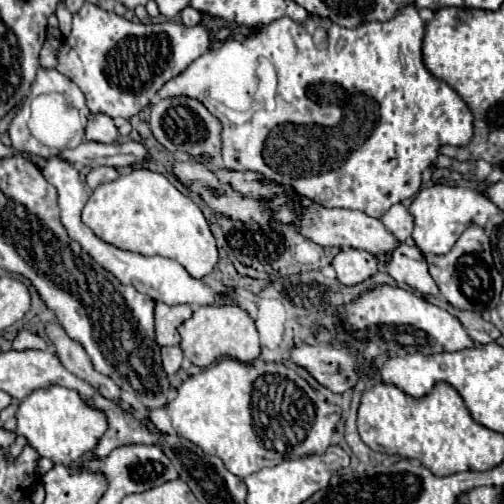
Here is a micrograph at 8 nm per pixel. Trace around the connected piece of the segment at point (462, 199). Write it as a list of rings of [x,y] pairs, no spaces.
[[[432,185],[422,189],[416,199],[410,205],[410,213],[414,215],[414,231],[412,237],[416,241],[416,247],[422,253],[436,253],[436,255],[444,255],[452,249],[452,245],[458,241],[458,237],[464,233],[464,229],[468,225],[486,225],[488,217],[498,213],[500,209],[488,201],[482,193],[470,189],[470,187],[462,187],[462,185]]]

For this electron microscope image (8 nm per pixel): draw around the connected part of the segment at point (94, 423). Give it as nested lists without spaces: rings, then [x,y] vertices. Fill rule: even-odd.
[[[58,385],[48,389],[36,389],[26,399],[22,399],[18,403],[16,423],[16,433],[26,437],[30,447],[34,447],[42,457],[48,457],[54,463],[62,465],[72,465],[82,455],[90,453],[108,427],[104,413],[86,405],[76,391]]]

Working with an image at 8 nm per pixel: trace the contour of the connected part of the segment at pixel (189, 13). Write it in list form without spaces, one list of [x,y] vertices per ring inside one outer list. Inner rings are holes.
[[[188,7],[188,9],[182,11],[182,23],[184,23],[186,27],[194,27],[194,25],[198,25],[200,21],[202,21],[202,13],[200,13],[200,11],[196,11],[196,9],[192,9],[192,7]]]

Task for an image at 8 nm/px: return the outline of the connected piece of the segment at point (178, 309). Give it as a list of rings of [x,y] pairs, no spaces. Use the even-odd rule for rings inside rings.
[[[156,303],[154,315],[156,315],[156,343],[160,347],[166,347],[180,343],[178,325],[192,316],[192,309],[190,305],[170,307],[164,303]]]

